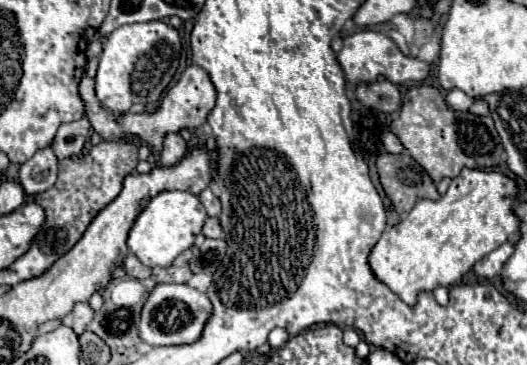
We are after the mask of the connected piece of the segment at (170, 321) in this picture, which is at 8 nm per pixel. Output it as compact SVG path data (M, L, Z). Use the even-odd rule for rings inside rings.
M157 284L143 310L141 310L141 324L139 324L139 338L151 346L171 346L171 344L191 344L195 342L207 318L211 316L211 302L207 294L191 288L187 284Z

